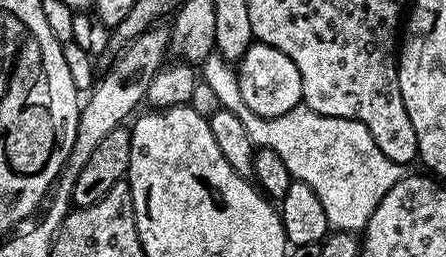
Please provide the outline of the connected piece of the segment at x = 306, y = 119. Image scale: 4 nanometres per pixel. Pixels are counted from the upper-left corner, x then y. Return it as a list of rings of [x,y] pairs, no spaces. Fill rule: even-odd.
[[[216,52],[205,55],[199,74],[204,82],[211,84],[215,96],[219,96],[221,109],[239,116],[254,147],[271,148],[271,152],[276,152],[283,164],[287,164],[287,172],[291,172],[294,180],[307,184],[307,188],[319,196],[319,204],[323,204],[323,212],[327,212],[327,220],[334,231],[364,231],[371,220],[371,212],[379,208],[379,200],[383,200],[402,178],[401,165],[387,160],[387,156],[379,152],[379,144],[375,144],[371,132],[367,132],[361,122],[323,116],[304,104],[291,108],[291,112],[283,112],[283,116],[259,116],[243,104],[234,67]]]

